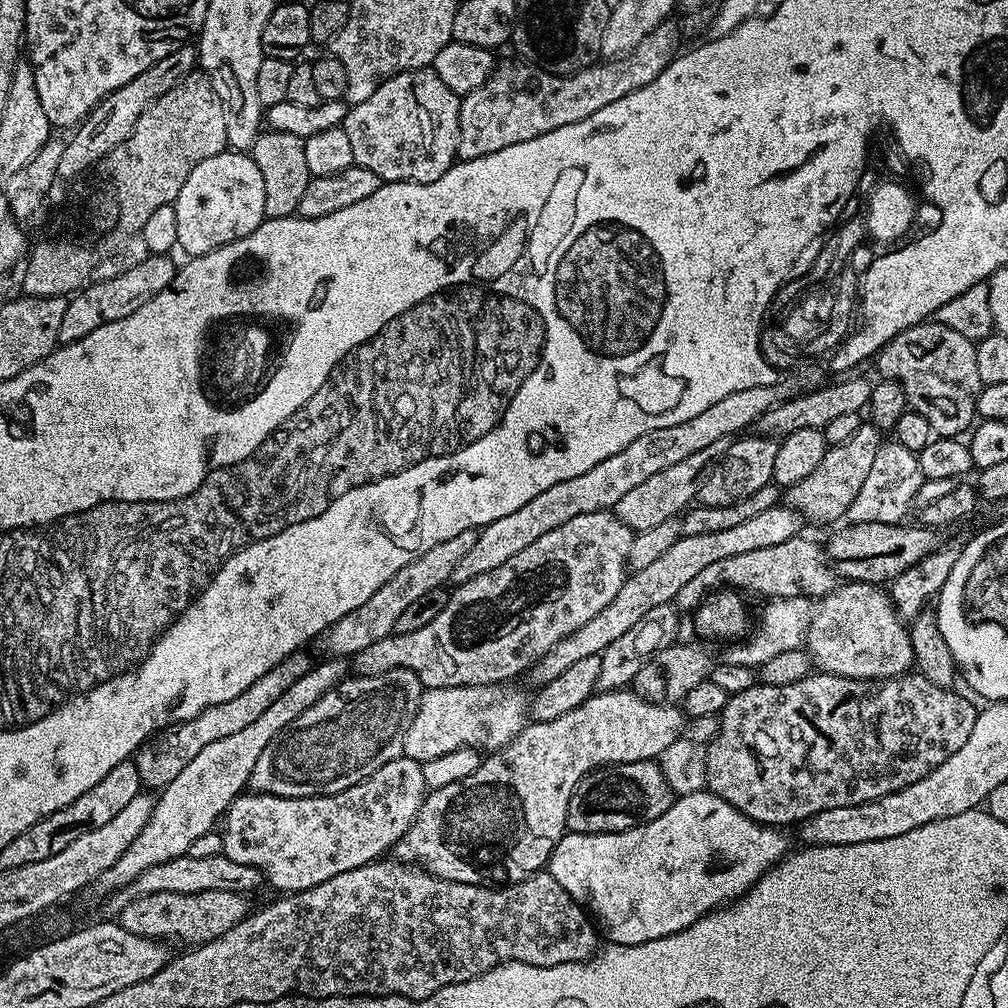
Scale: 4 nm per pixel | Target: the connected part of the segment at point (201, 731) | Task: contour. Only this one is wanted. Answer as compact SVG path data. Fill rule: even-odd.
M301 650L290 654L278 666L274 666L269 672L262 674L262 678L258 678L252 686L242 690L242 694L238 694L238 698L230 698L230 702L210 706L189 720L173 722L167 728L162 728L153 736L148 737L134 757L141 785L145 789L163 790L167 784L174 782L174 778L178 778L178 774L182 774L182 769L205 746L210 746L210 742L218 742L218 738L226 738L229 734L238 734L238 730L250 726L250 722L258 722L258 717L264 711L270 710L272 703L291 684L298 682L298 678L302 678L302 674L308 672L310 659L308 660L306 653L307 651Z

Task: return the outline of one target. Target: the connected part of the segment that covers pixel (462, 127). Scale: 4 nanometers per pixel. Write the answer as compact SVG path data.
M665 22L646 34L628 55L605 59L569 76L559 76L519 58L497 63L490 78L460 101L457 157L460 160L482 158L506 150L506 146L550 134L550 130L558 130L558 126L570 126L570 122L590 118L590 114L602 110L602 106L610 106L610 102L618 102L618 98L626 98L626 94L650 86L668 63L676 59L679 44L679 30L672 22Z

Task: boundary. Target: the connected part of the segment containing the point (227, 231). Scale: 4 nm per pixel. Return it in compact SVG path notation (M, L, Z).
M225 150L214 154L214 158L206 158L206 162L198 162L194 170L190 170L190 178L178 190L175 202L178 214L178 238L176 243L179 251L188 253L189 257L205 256L214 248L229 244L235 240L246 238L264 221L266 210L266 189L262 183L262 174L252 160L251 155L244 150Z

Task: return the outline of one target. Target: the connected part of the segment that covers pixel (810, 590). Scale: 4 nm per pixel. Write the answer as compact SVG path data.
M801 534L782 542L778 546L765 546L763 550L749 550L746 554L734 554L734 558L722 558L722 562L714 562L714 566L706 566L702 574L698 574L691 582L686 582L682 590L678 590L674 601L677 609L681 613L688 614L693 611L704 599L704 597L713 589L721 586L727 586L731 589L739 590L741 593L753 592L756 596L763 598L775 598L785 600L795 596L806 596L809 598L823 598L837 587L838 577L832 571L832 565L826 559L826 552L823 547L820 548L812 540L807 540L807 535Z

